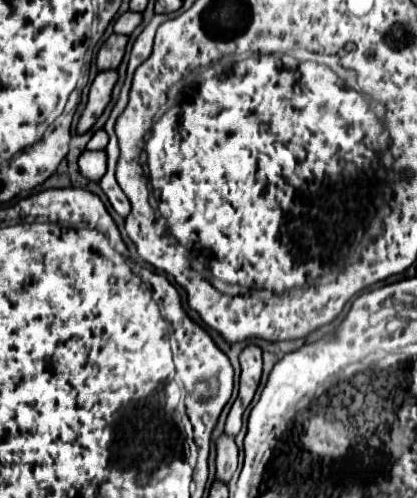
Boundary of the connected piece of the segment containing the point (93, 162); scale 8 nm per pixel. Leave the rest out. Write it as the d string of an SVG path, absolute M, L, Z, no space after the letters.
M85 150L79 156L79 168L81 168L81 174L85 178L99 182L101 176L105 174L105 170L107 170L107 152L105 150L99 150L99 152Z

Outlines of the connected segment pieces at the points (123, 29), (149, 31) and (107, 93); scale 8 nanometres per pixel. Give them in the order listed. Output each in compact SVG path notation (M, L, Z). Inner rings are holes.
M125 12L125 14L121 14L121 16L117 18L117 22L115 22L115 32L129 36L129 34L141 24L141 20L143 20L143 14L141 14L141 12Z
M177 10L177 12L173 12L173 14L155 14L155 16L153 16L153 20L149 22L149 26L139 34L139 38L137 38L137 40L135 40L135 44L133 44L131 60L129 60L129 70L127 70L127 74L129 74L129 76L135 72L135 68L137 68L139 64L143 64L143 62L151 56L153 36L155 36L155 30L159 28L159 24L163 24L163 22L165 22L165 20L169 20L169 18L179 16L181 12L183 12L183 10Z
M103 70L95 76L95 80L91 84L87 108L85 108L85 112L79 120L79 126L77 126L79 134L85 134L97 122L97 118L103 114L103 110L111 102L111 92L113 92L117 78L119 78L117 70Z

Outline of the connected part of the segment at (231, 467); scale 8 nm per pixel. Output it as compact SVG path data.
M219 436L215 440L217 446L217 478L223 482L229 482L233 472L237 470L237 456L239 456L239 448L233 440L233 436Z

